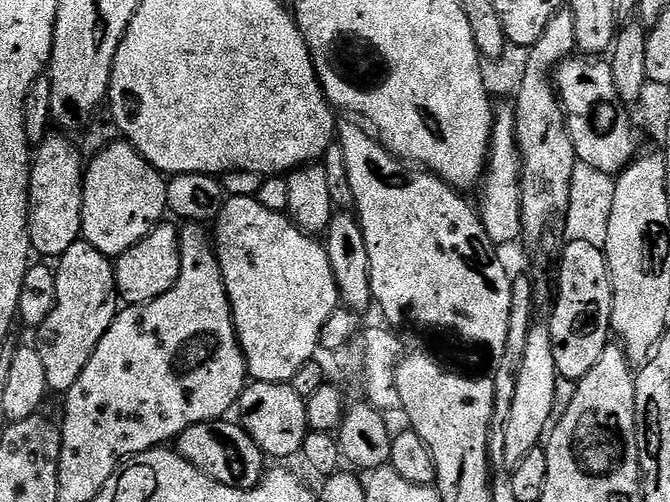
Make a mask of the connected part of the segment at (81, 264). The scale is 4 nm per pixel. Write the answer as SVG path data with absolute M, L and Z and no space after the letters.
M78 239L66 254L58 257L54 268L57 298L49 316L38 327L40 337L34 341L36 353L42 358L46 382L53 393L67 394L82 378L86 362L94 354L102 334L110 330L118 311L116 270L113 261L104 256L86 239Z

